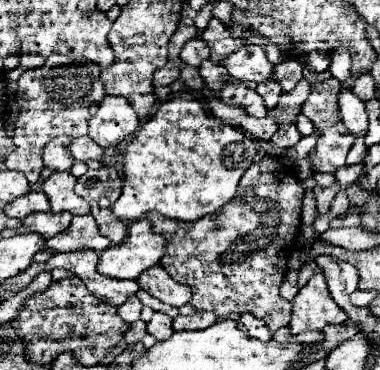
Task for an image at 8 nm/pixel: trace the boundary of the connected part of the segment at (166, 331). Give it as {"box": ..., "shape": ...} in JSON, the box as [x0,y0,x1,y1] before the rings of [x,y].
{"box":[148,312,172,340],"shape":[[[154,312],[152,320],[148,322],[148,332],[156,338],[156,340],[168,340],[172,336],[172,318],[168,314],[162,312]]]}

